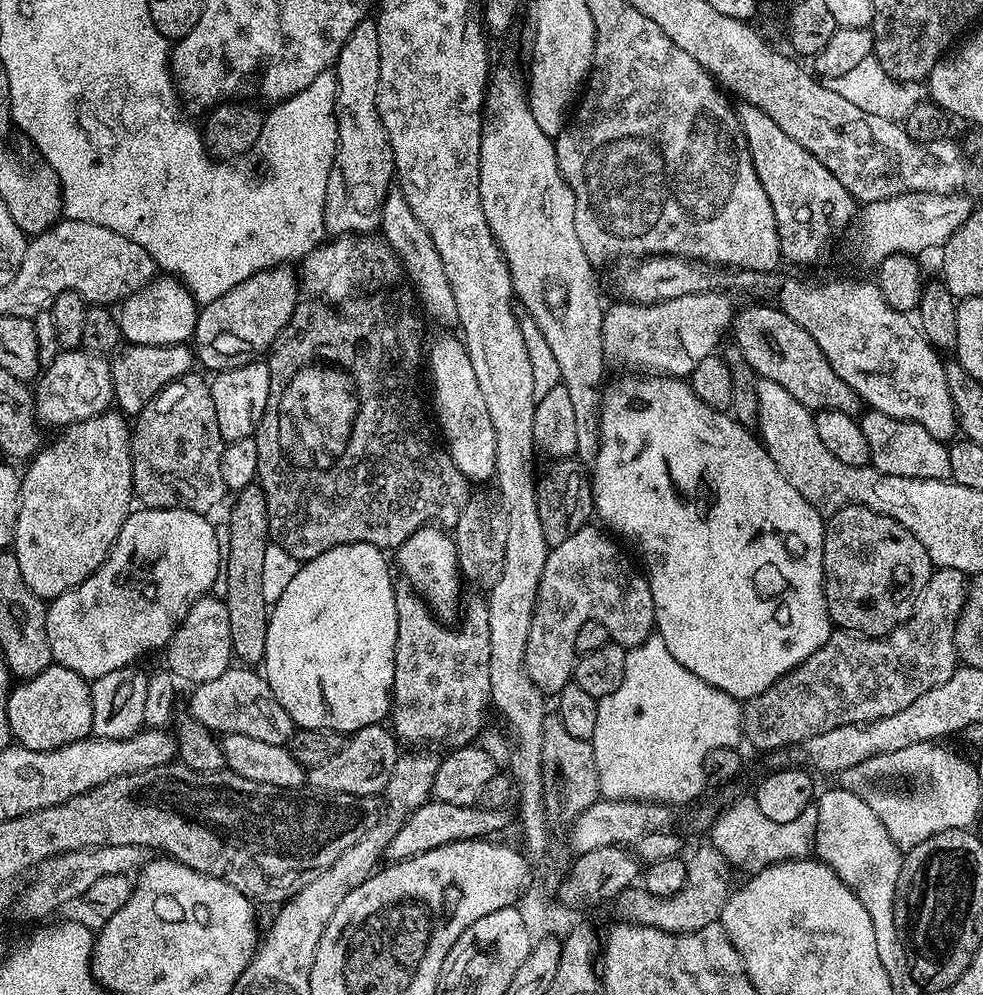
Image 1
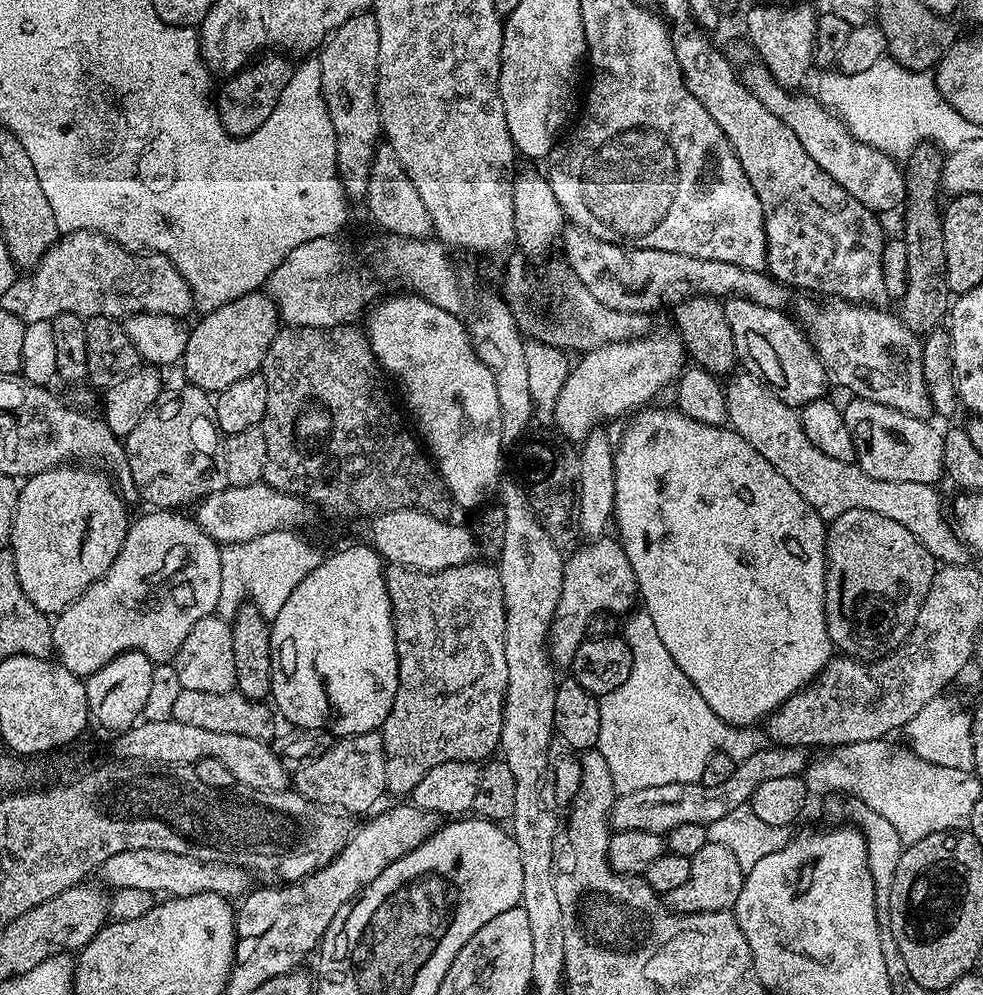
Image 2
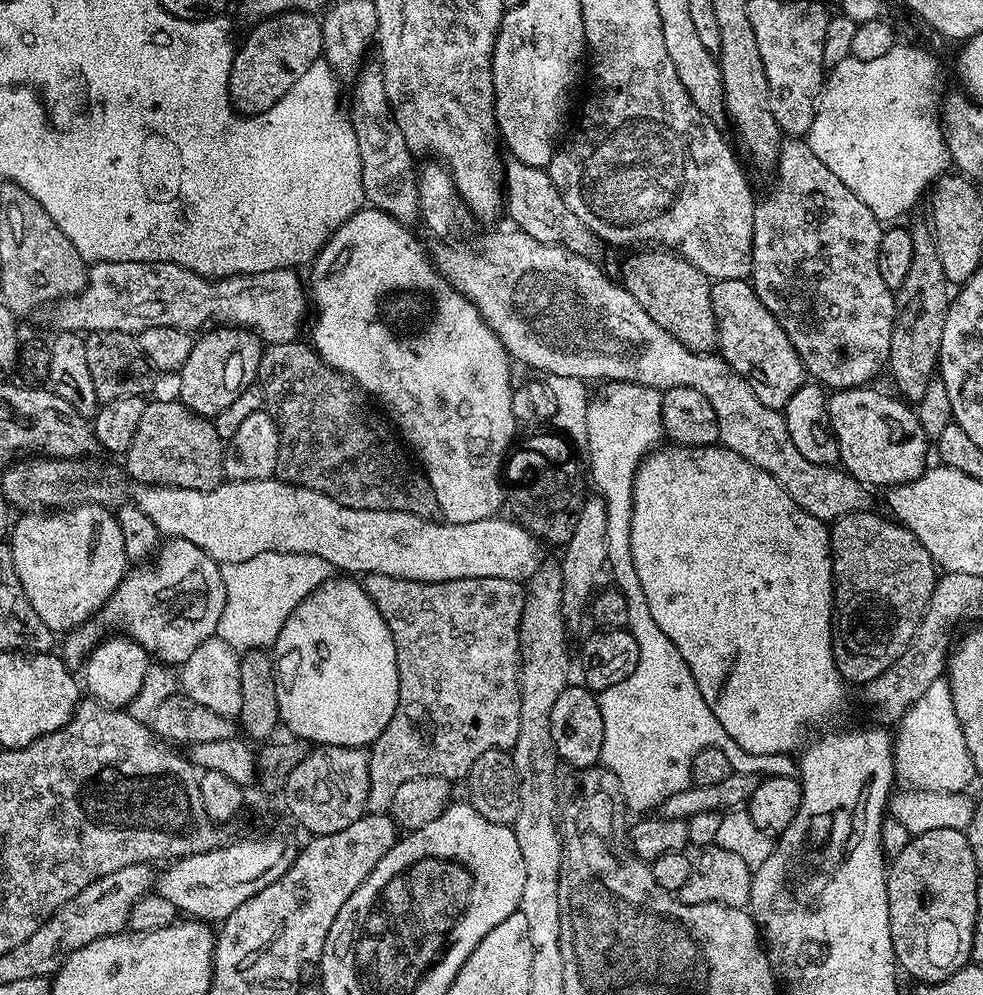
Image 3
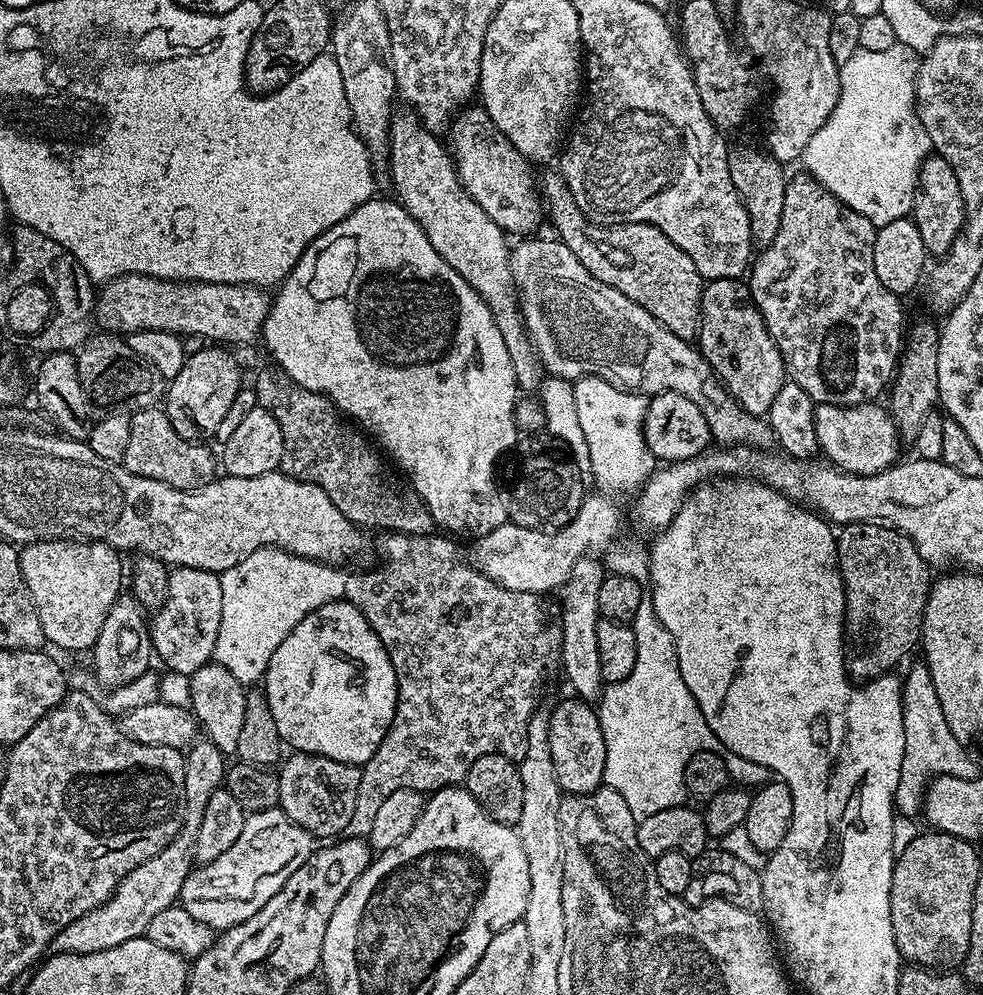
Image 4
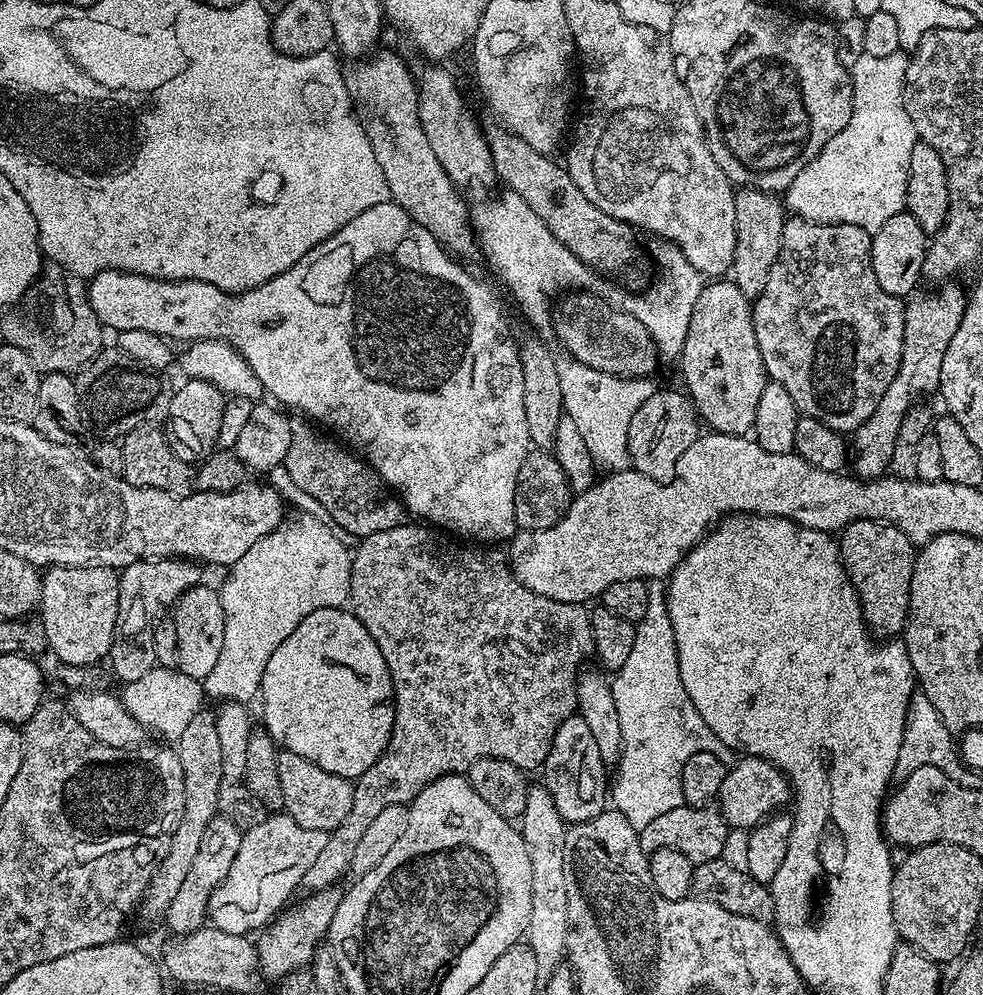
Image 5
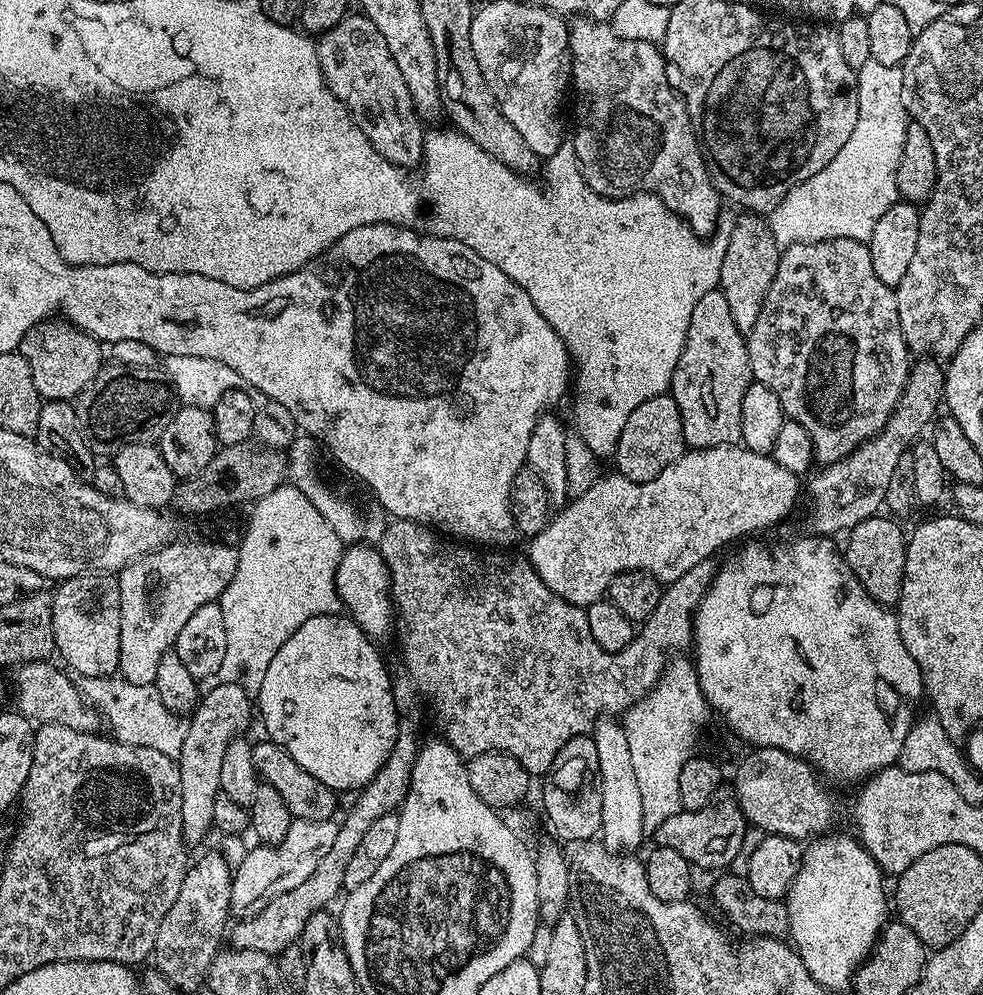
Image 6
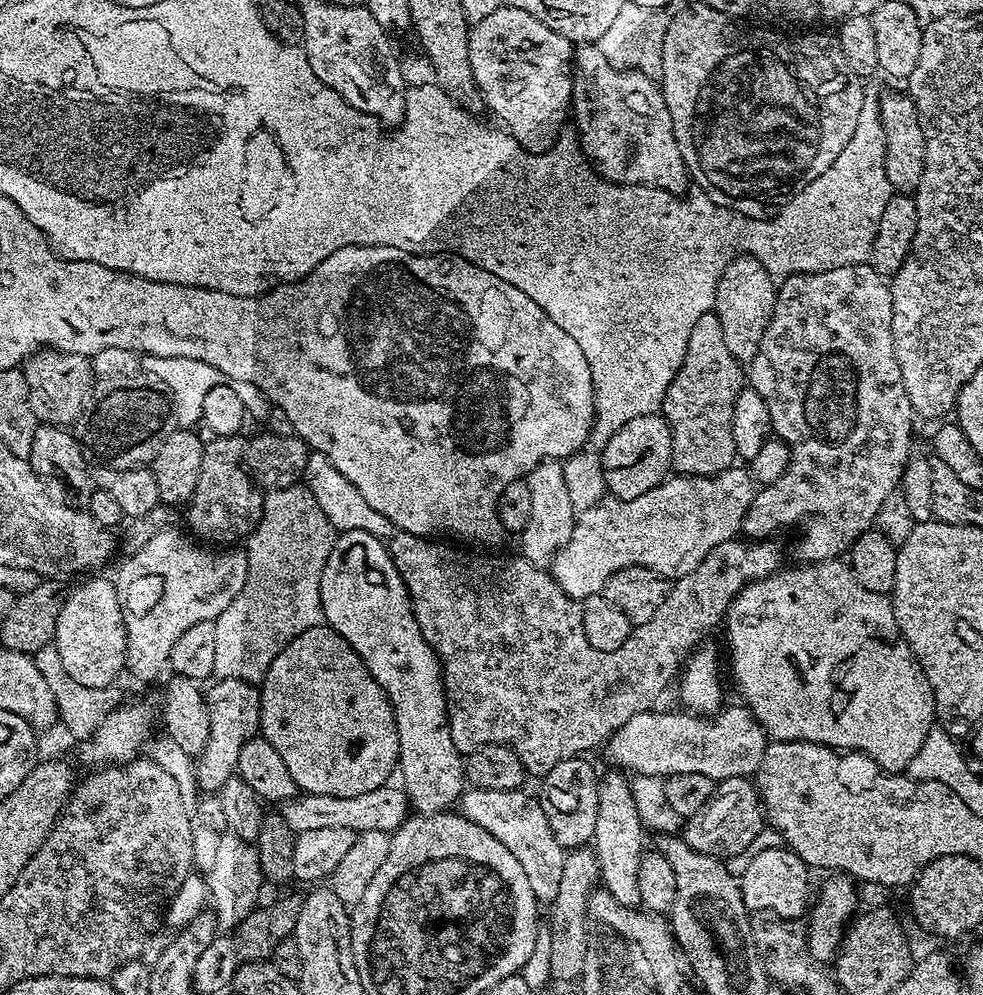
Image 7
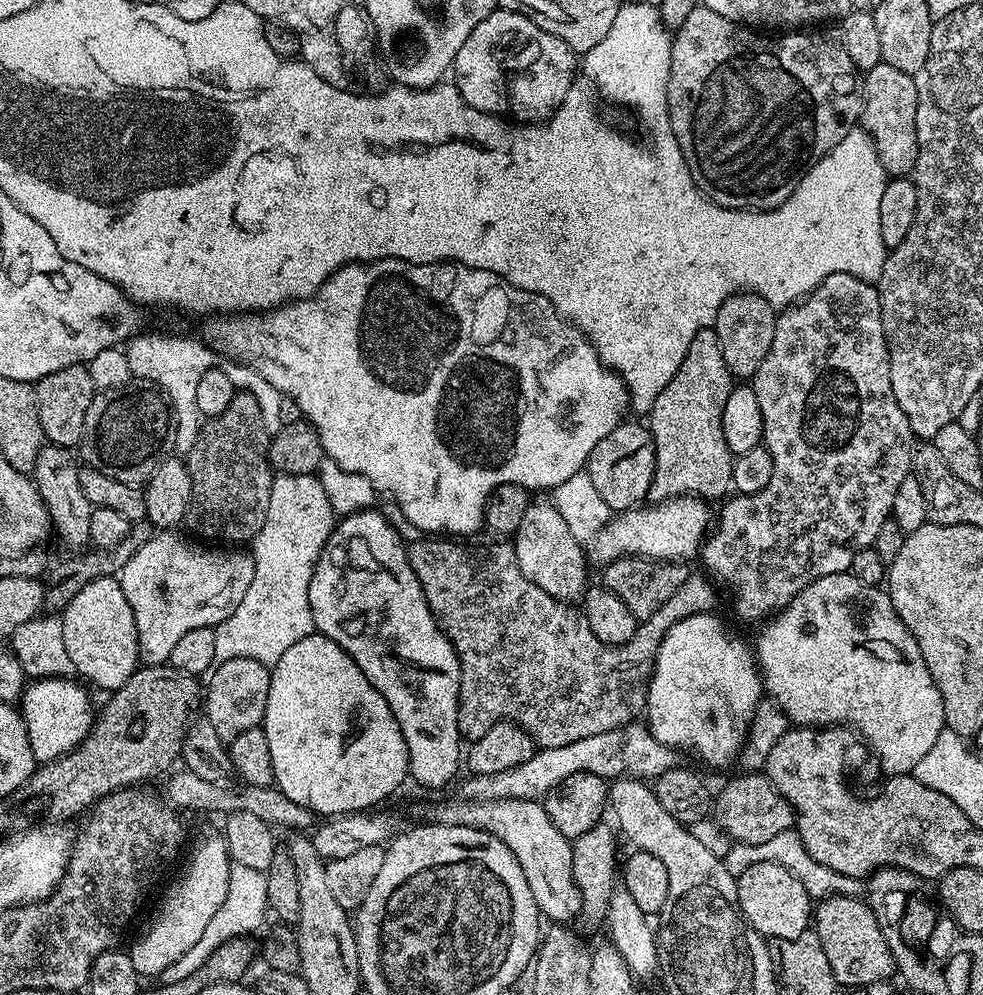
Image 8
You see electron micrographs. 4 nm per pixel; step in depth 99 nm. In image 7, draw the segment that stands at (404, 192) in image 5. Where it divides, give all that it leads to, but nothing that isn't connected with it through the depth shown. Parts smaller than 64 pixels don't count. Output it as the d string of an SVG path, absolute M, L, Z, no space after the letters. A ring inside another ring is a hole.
M363 7L327 11L320 12L317 16L309 15L302 33L302 43L314 74L322 78L322 86L326 86L326 90L338 94L338 98L342 98L350 107L357 108L369 120L381 122L380 120L386 119L387 116L394 115L403 104L405 107L406 88L404 92L404 72L392 53L395 52L393 45L386 42L382 30L378 30L374 18L370 18L370 14L366 14Z

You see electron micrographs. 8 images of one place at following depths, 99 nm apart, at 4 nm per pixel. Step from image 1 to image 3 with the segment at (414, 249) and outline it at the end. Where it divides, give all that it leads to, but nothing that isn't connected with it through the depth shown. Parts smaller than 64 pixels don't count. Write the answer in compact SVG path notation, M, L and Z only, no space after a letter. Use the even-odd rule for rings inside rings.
M365 63L363 67L357 71L354 77L354 83L356 83L356 85L352 88L352 112L350 108L350 119L352 121L352 129L354 130L354 138L358 138L358 154L362 158L362 190L364 191L365 201L367 201L371 207L382 210L386 214L390 214L390 218L394 218L399 224L407 224L409 226L415 225L415 223L420 220L420 203L418 202L418 190L416 189L417 173L414 171L414 164L412 168L414 153L412 149L409 148L406 138L402 138L402 130L398 130L398 122L390 110L390 102L386 98L386 86L384 85L384 71L380 69L379 63Z

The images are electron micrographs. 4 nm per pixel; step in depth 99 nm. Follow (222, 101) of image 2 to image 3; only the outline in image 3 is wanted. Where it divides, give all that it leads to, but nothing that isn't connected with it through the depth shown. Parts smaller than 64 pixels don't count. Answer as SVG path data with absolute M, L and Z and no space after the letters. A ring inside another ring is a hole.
M280 12L277 16L266 16L253 24L256 25L249 30L244 45L235 49L232 64L228 67L228 98L233 109L245 116L257 116L270 110L270 106L274 106L274 102L278 102L282 94L286 94L286 90L290 90L290 86L294 86L294 82L298 82L298 78L302 78L302 74L306 74L306 70L321 59L324 51L322 23L313 13Z

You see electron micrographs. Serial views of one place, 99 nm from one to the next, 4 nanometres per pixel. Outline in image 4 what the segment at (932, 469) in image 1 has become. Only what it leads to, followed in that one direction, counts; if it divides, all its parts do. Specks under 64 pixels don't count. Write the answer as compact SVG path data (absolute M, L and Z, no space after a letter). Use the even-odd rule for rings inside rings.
M883 403L855 404L849 408L818 404L814 410L814 430L823 459L842 472L859 476L878 474L901 459L902 441L891 411Z

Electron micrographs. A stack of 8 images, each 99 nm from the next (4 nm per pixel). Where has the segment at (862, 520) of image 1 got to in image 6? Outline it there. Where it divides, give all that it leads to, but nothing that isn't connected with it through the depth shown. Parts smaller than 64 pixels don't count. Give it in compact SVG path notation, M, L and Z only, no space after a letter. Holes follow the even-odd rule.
M884 514L866 518L866 522L858 522L858 526L847 533L848 548L843 549L844 560L866 590L866 594L885 606L895 605L899 600L906 564L906 532L895 523L899 524Z

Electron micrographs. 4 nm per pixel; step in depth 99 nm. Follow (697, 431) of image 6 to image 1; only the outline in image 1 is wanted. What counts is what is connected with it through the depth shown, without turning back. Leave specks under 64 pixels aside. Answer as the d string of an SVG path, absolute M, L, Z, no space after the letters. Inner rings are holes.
M756 304L753 308L744 308L734 316L734 343L742 350L746 362L756 372L757 377L778 382L778 386L790 390L802 406L813 410L838 410L851 416L861 411L860 395L838 374L834 374L834 366L826 362L826 354L818 350L818 342L810 338L798 322L794 322L775 306L767 308L764 304Z

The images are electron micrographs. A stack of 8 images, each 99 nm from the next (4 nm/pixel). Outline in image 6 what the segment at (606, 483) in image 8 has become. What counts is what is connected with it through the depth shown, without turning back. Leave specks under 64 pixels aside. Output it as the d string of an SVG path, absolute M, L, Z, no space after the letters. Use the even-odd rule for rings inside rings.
M670 394L655 396L642 402L642 406L638 406L638 410L626 418L626 426L622 426L622 438L618 438L614 453L615 471L630 478L635 484L641 484L662 474L662 470L683 456L685 451L682 414L678 410L678 402L674 402Z

